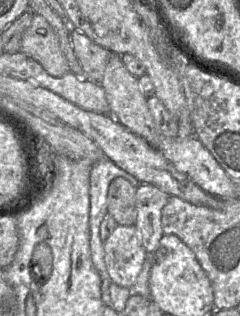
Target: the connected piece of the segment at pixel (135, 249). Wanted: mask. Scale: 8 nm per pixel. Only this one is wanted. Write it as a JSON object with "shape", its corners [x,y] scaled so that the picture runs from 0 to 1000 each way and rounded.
{"shape":[[[488,712],[429,766],[433,829],[458,883],[500,908],[550,911],[613,813],[563,712]]]}

